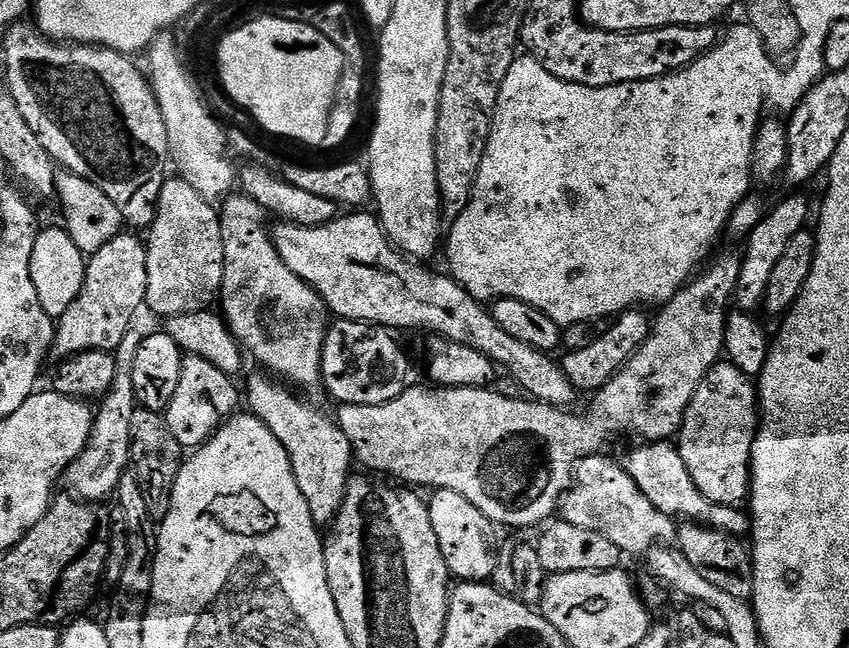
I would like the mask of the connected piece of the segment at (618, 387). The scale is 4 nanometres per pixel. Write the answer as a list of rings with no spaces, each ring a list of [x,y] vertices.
[[[724,252],[704,273],[701,271],[695,279],[685,284],[679,292],[676,292],[674,298],[670,298],[668,303],[657,311],[660,313],[654,316],[654,319],[651,321],[650,331],[643,346],[626,361],[619,374],[605,388],[600,389],[599,392],[591,397],[592,405],[585,412],[555,408],[549,404],[544,404],[541,400],[533,400],[531,398],[504,396],[499,390],[493,390],[491,387],[441,388],[439,386],[427,386],[428,388],[415,388],[415,386],[409,386],[405,388],[404,393],[398,398],[378,406],[341,404],[335,409],[337,412],[334,412],[334,419],[342,430],[342,434],[346,434],[346,438],[350,442],[353,457],[359,463],[361,460],[366,467],[373,468],[376,472],[386,472],[390,476],[401,476],[405,480],[401,480],[405,485],[415,486],[420,490],[424,490],[424,487],[440,488],[439,491],[441,493],[453,492],[454,494],[462,494],[462,498],[466,498],[466,502],[474,502],[474,506],[478,506],[478,510],[482,510],[482,514],[486,514],[486,518],[490,518],[492,523],[497,526],[505,524],[508,528],[528,528],[531,524],[536,524],[535,526],[543,525],[553,515],[551,512],[554,511],[555,513],[561,507],[561,500],[564,499],[565,493],[573,485],[573,475],[579,461],[587,456],[603,453],[606,449],[604,447],[615,436],[620,436],[625,432],[628,436],[644,436],[640,438],[648,442],[655,442],[658,440],[668,440],[679,433],[680,424],[684,421],[684,415],[686,414],[686,406],[690,406],[690,398],[694,398],[694,390],[698,390],[698,382],[702,382],[702,378],[706,378],[708,371],[712,369],[713,364],[721,359],[724,352],[724,330],[730,305],[733,303],[736,294],[736,283],[740,277],[740,261],[741,257],[737,253],[735,256],[732,252]]]

